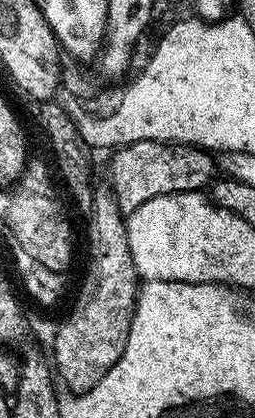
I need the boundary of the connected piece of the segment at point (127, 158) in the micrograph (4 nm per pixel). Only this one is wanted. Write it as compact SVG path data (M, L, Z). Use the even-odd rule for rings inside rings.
M140 139L114 150L112 155L113 160L109 163L109 171L113 174L111 194L125 213L151 201L151 197L201 191L215 179L214 156L203 147L191 147L187 143L160 143L154 139Z

